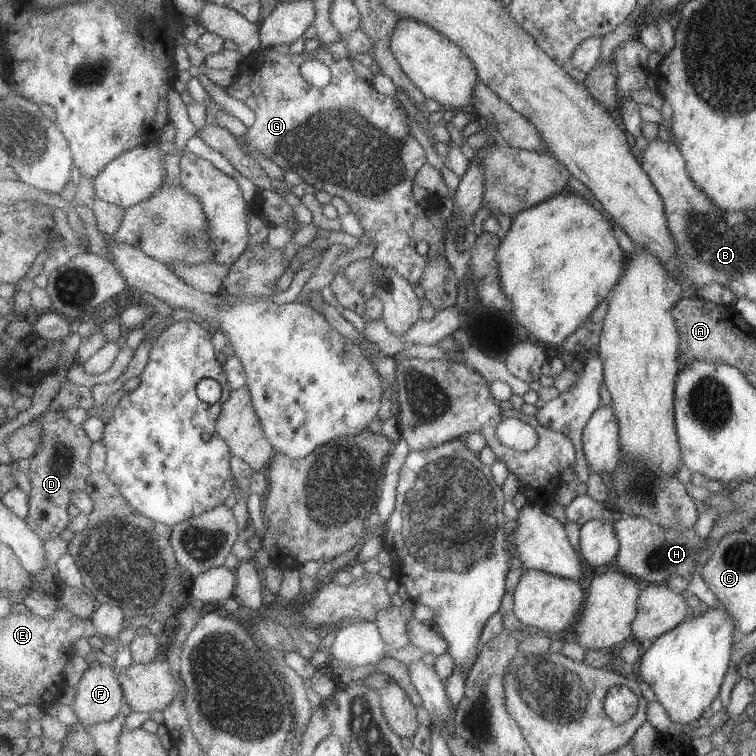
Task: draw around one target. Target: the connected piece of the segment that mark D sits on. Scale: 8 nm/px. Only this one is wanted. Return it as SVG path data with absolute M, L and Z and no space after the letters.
M47 408L31 422L37 422L41 426L43 440L35 458L29 460L31 490L30 513L27 521L33 532L47 542L57 538L65 528L69 527L72 520L69 517L72 494L76 491L85 491L88 487L88 478L92 473L89 466L89 452L91 452L93 440L83 430L83 426L73 424L63 410Z

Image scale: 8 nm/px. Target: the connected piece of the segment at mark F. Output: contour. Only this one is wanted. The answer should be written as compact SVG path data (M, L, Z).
M100 664L87 669L77 685L74 702L72 707L85 728L115 718L126 703L116 667Z

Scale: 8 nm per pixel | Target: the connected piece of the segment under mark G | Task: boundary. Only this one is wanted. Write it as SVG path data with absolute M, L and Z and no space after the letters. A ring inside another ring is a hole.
M262 48L242 61L234 80L225 92L245 103L255 114L255 123L247 128L245 134L249 147L263 152L285 171L294 170L301 174L303 183L311 184L333 197L345 198L367 230L367 239L376 241L373 257L378 265L384 268L393 266L395 272L405 276L405 280L416 287L425 262L443 256L443 252L433 252L431 256L419 255L414 245L421 240L429 243L440 239L445 219L437 214L435 208L431 210L427 200L415 202L411 196L415 173L426 160L423 148L409 134L403 104L397 98L377 92L371 81L363 80L355 72L351 60L347 57L336 59L327 48L288 55L277 52L275 48ZM311 59L319 60L329 68L331 79L326 87L317 88L303 78L301 64Z

